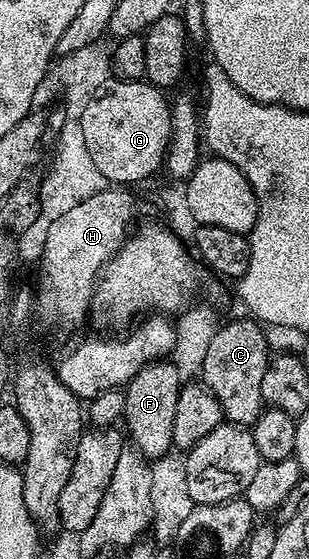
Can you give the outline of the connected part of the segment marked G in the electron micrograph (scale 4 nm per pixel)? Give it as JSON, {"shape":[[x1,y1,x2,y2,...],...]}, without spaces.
{"shape":[[113,78,102,84,97,88,94,96,87,103,87,108,83,111,82,116,82,128,84,133,84,139,87,140,88,151,91,152,92,161,94,161,97,168,102,172,109,184,133,184,129,182,141,182,144,178,149,178,158,169,162,169,165,155,169,153,169,139,173,136,173,125,171,124,171,102,167,97,165,99,166,91,160,86,153,85,148,80,142,80,140,82,124,82,118,78]]}

